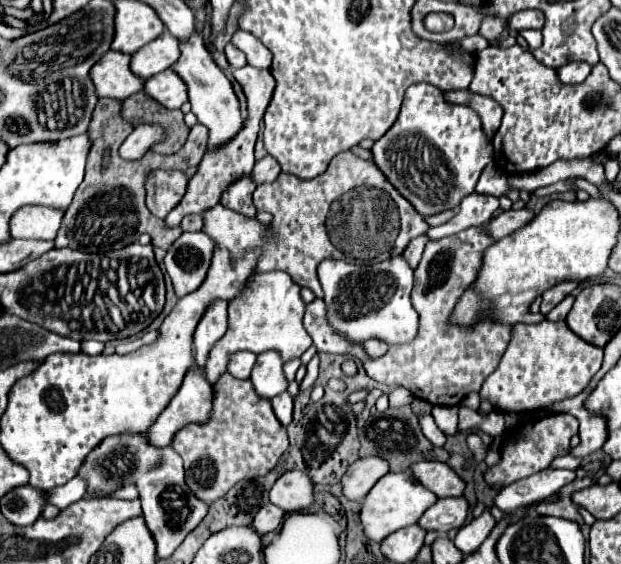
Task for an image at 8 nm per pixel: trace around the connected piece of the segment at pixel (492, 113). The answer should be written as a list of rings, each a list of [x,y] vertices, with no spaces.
[[[457,90],[457,92],[445,92],[445,98],[453,104],[465,104],[469,108],[473,108],[481,120],[483,120],[483,130],[487,138],[493,138],[493,134],[497,132],[499,124],[501,124],[501,116],[503,116],[503,108],[489,96],[481,96],[469,90]]]

